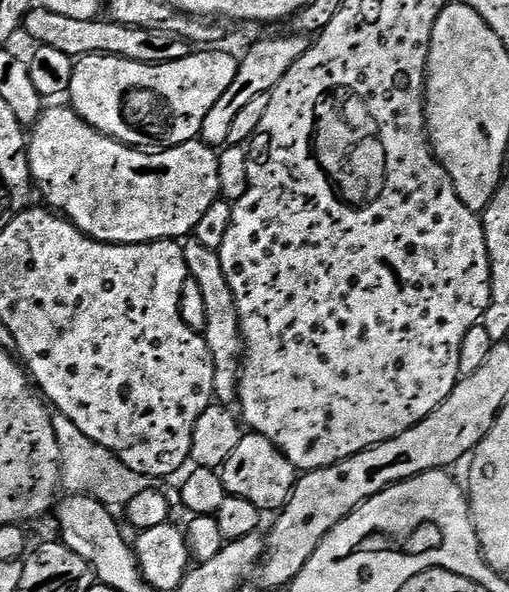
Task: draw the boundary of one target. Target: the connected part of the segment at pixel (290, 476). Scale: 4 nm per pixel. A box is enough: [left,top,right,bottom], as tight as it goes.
[219,432,298,512]

